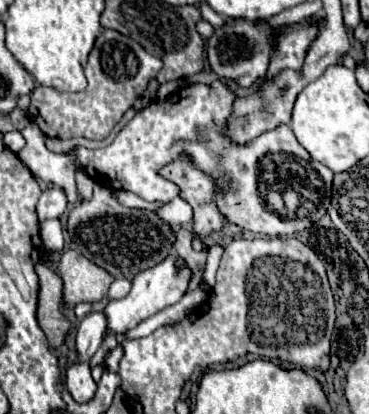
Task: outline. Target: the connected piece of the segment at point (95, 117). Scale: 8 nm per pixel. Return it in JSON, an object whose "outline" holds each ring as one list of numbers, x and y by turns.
{"outline":[[104,30,88,56,86,78,88,88,78,94,64,94,48,86,36,86,32,92,32,104,28,116,50,138,90,138,104,140,112,128,120,122,126,110,132,108,136,98,144,94,148,82,156,78,162,68,162,60,144,52,144,48,116,30]]}

